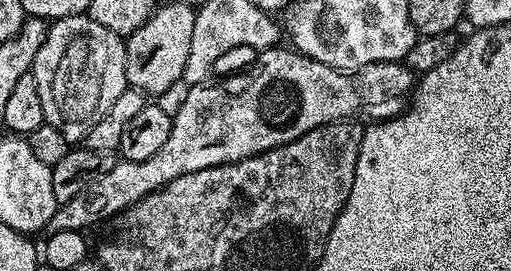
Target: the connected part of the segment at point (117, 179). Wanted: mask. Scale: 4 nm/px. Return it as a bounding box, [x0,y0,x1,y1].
[47,46,416,233]

